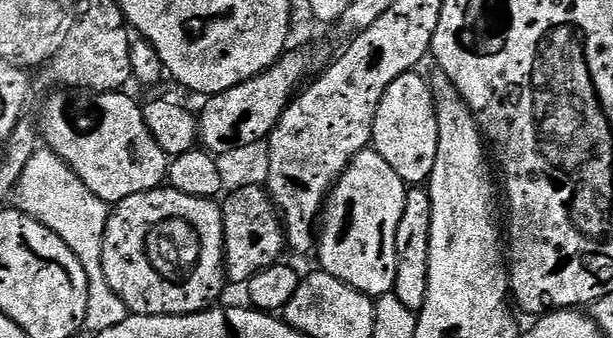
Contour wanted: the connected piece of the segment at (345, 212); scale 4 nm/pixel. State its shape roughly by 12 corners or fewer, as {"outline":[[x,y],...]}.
{"outline":[[373,148],[326,196],[317,265],[377,296],[396,284],[407,183]]}

